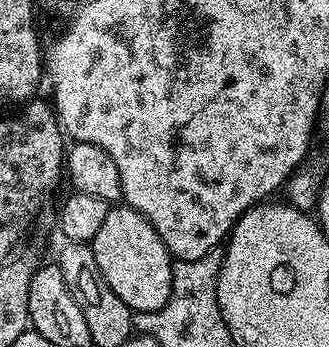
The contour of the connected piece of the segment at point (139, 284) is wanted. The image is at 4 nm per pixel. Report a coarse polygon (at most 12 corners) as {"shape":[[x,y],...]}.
{"shape":[[110,208],[95,263],[134,314],[173,294],[171,254],[138,209]]}

